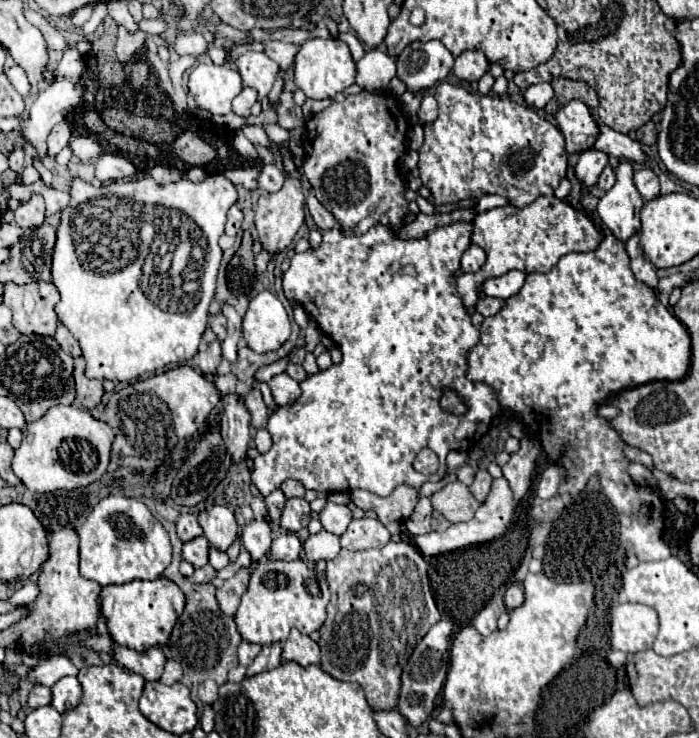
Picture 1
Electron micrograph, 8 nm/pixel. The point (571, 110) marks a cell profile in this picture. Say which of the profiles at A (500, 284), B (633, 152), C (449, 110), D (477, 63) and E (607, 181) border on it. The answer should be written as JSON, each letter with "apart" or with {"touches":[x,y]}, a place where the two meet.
{"A":"apart","B":{"touches":[596,128]},"C":{"touches":[564,142]},"D":"apart","E":"apart"}

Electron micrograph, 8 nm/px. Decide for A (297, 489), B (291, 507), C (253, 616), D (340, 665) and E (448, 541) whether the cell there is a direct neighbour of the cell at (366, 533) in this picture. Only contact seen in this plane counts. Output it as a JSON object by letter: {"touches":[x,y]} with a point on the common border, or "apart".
{"A":"apart","B":"apart","C":"apart","D":{"touches":[367,549]},"E":"apart"}

